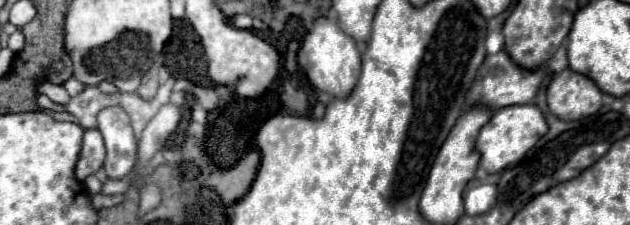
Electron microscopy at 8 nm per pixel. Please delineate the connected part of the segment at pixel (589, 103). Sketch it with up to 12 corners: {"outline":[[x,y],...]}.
{"outline":[[566,68],[548,86],[548,108],[582,120],[602,108],[594,80]]}

